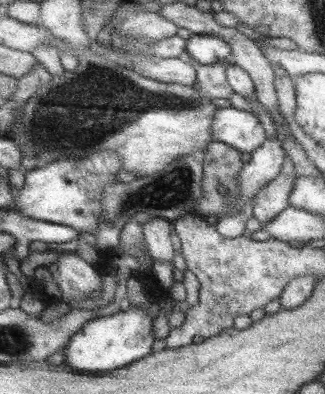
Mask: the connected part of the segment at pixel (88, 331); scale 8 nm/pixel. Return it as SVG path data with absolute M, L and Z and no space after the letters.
M128 306L124 311L121 310L110 316L95 316L84 323L83 327L78 329L65 345L65 360L63 363L67 364L74 372L81 372L82 374L95 374L117 369L132 364L133 361L151 353L153 340L152 318L149 313L144 309Z

